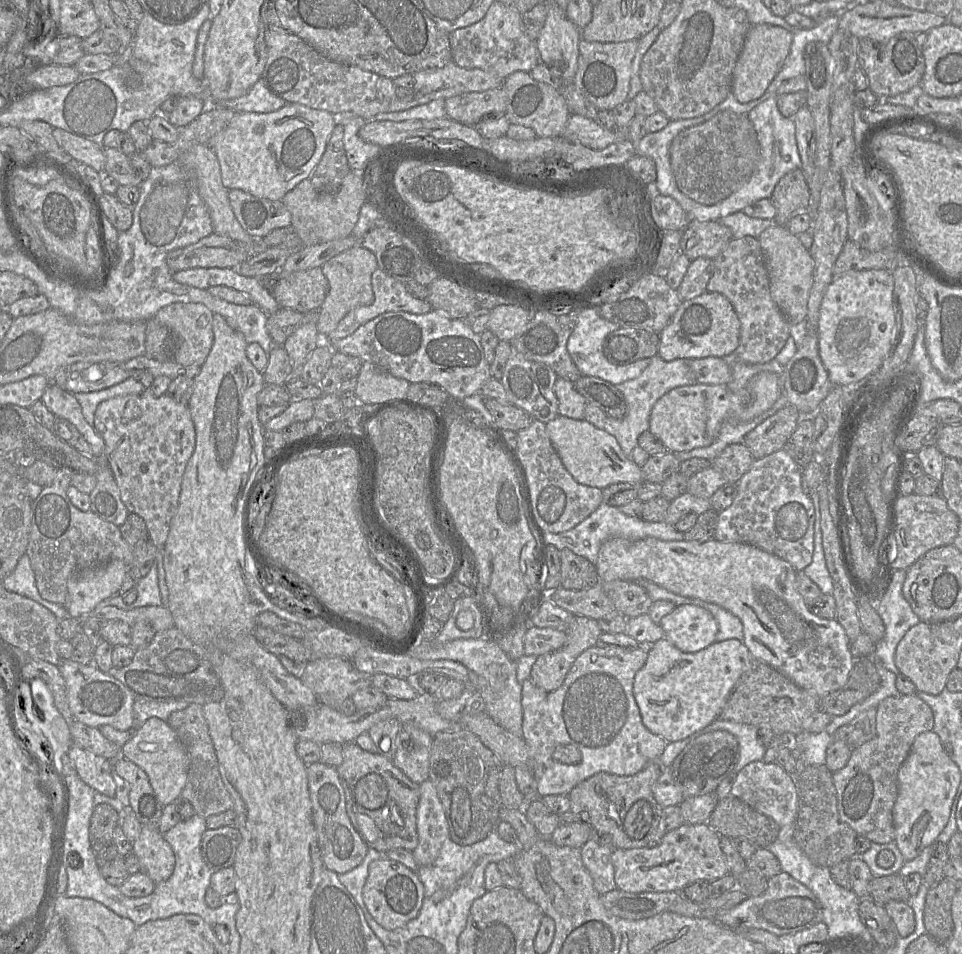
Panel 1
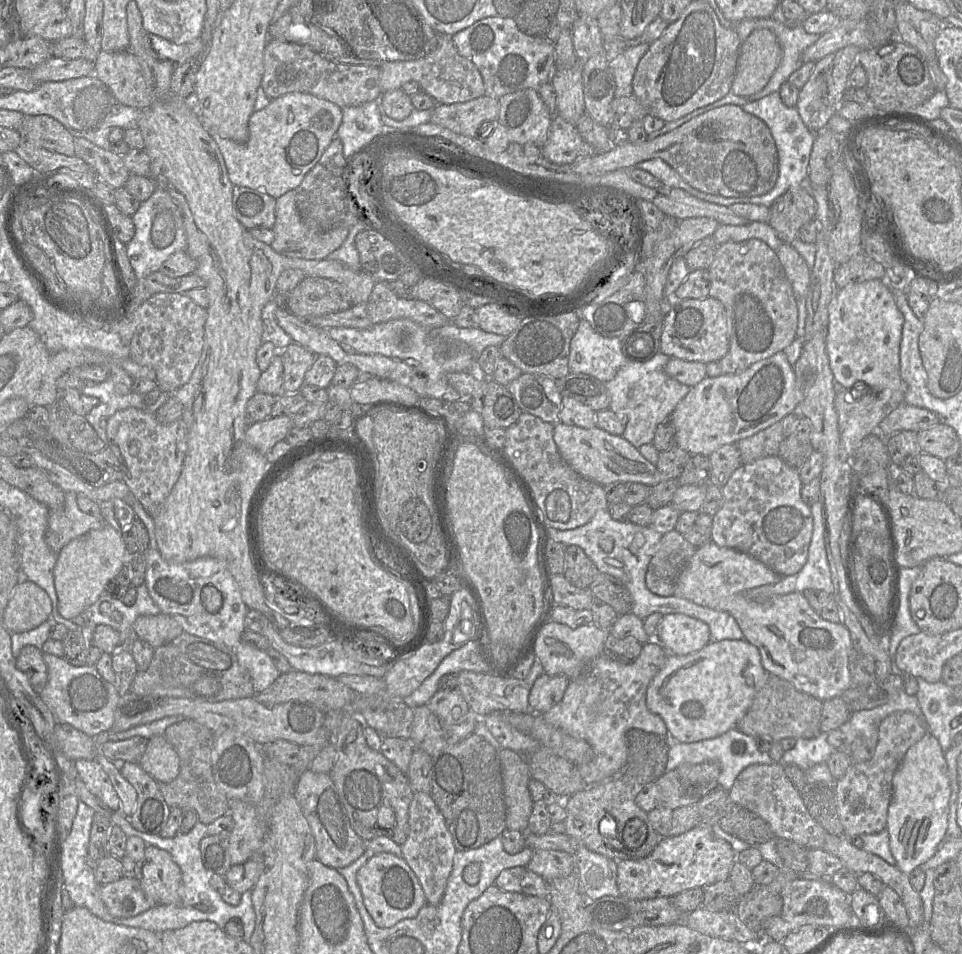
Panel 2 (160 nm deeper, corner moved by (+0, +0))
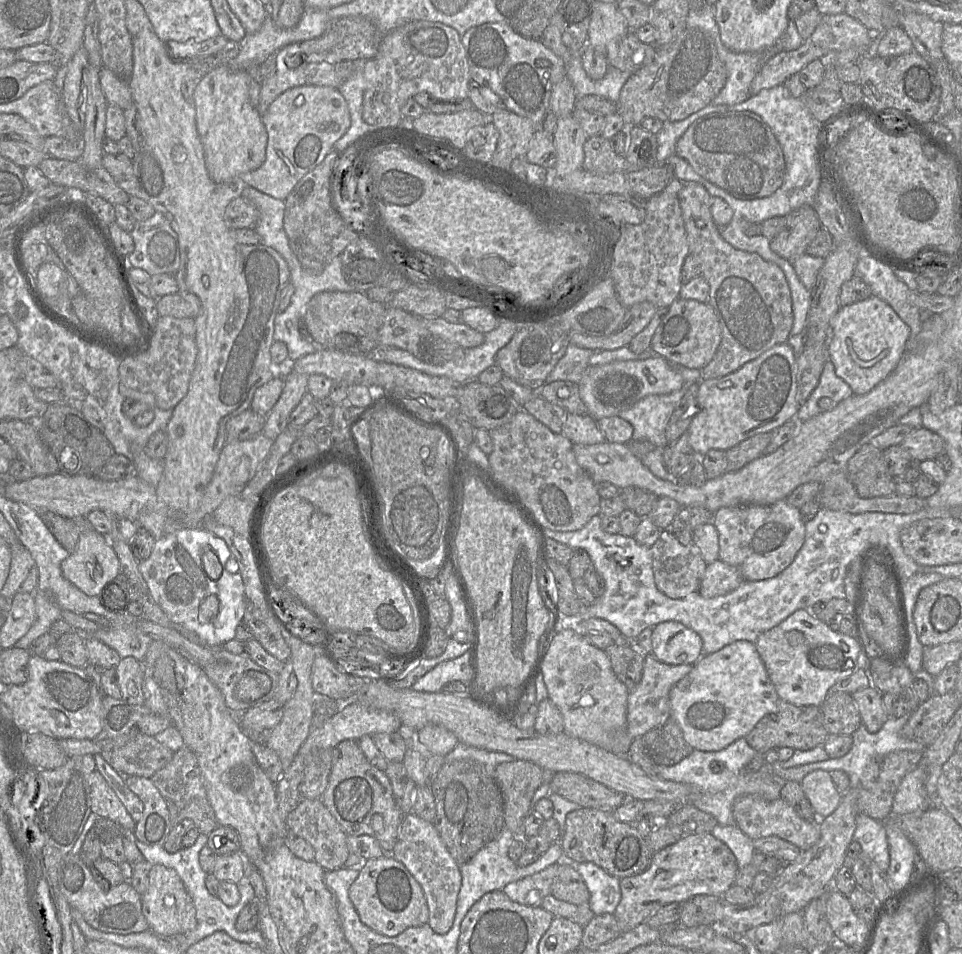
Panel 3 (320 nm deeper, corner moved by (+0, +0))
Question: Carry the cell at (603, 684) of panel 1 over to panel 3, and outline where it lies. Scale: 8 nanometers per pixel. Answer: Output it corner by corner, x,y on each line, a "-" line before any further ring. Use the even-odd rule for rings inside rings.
651,653
644,656
641,681
629,691
627,701
627,730
632,739
663,725
671,717
670,690
692,669
691,664
670,665
657,660

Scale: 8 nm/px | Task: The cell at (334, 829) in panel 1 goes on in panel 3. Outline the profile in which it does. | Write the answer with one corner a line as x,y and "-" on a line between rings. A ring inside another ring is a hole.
302,799
288,815
286,824
290,834
303,838
313,847
315,851
314,861
323,869
333,871
343,867
350,855
347,847
347,835
324,806
321,799

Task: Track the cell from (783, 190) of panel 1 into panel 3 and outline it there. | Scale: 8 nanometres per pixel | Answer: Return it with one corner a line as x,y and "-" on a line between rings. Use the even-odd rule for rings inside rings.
803,205
785,217
786,226
770,241
770,248
792,263
795,258
806,253
806,248
822,226
811,205

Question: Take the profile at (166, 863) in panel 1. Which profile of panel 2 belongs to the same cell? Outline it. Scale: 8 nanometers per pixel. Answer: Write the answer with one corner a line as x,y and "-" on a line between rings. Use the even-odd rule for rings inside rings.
146,845
143,858
135,865
135,878
152,905
169,905
178,901
182,874
169,852

